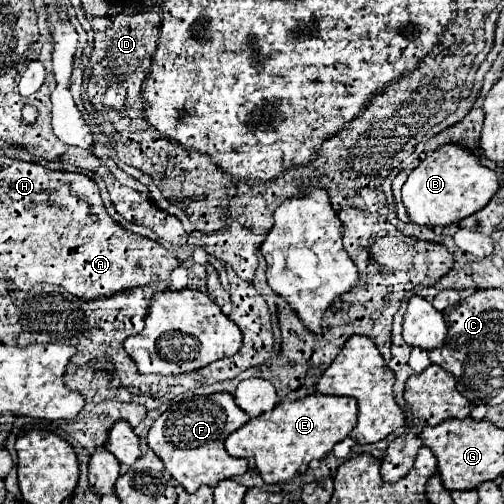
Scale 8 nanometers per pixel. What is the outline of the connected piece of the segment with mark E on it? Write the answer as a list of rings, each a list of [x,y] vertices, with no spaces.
[[[313,393],[297,401],[283,401],[275,409],[261,413],[259,417],[249,419],[241,429],[231,433],[225,439],[225,449],[233,457],[251,457],[255,459],[255,465],[263,477],[265,483],[279,483],[279,481],[289,481],[301,471],[301,465],[309,465],[313,459],[323,459],[335,443],[343,441],[351,429],[357,423],[357,399],[351,397],[333,397],[333,395],[321,395]]]

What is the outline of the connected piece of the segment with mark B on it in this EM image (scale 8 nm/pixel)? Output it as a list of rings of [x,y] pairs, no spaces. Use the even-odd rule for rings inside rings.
[[[443,145],[409,173],[409,179],[403,185],[403,205],[413,223],[445,227],[483,209],[497,191],[497,171],[485,167],[481,155],[473,155],[459,145]]]

